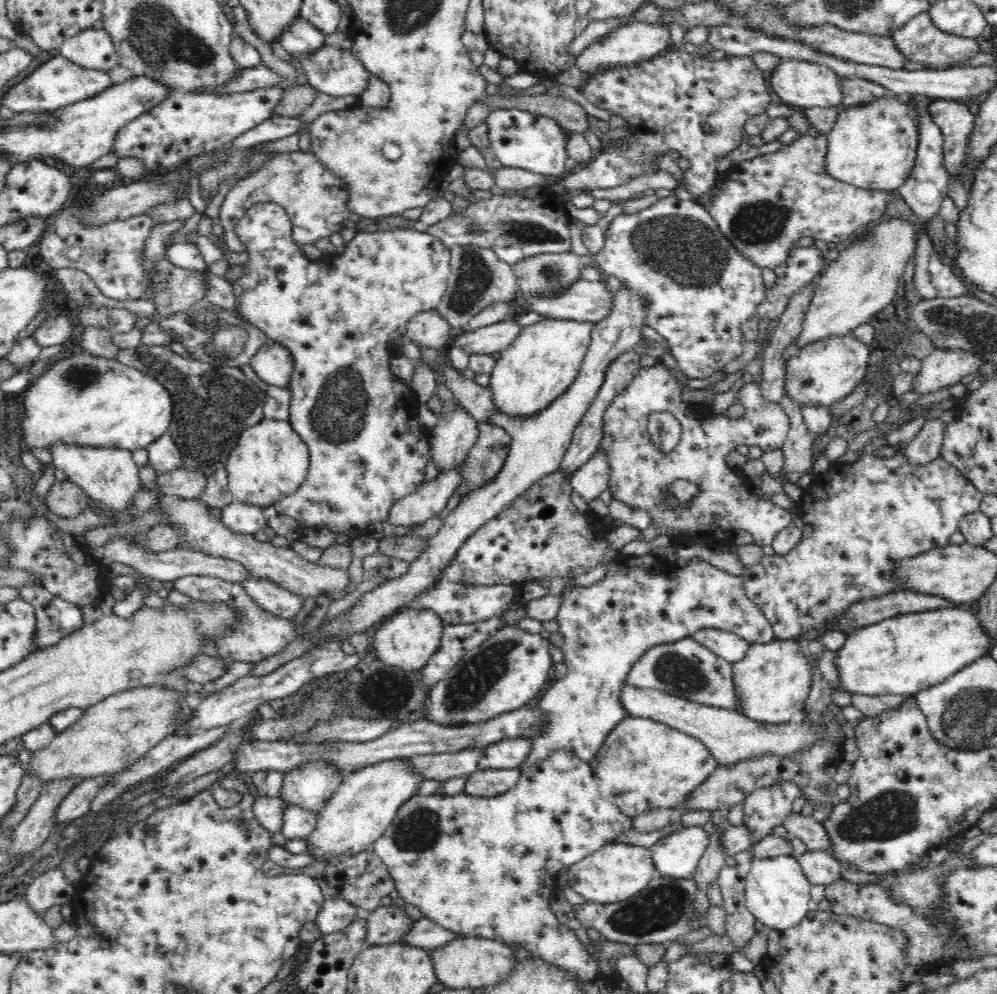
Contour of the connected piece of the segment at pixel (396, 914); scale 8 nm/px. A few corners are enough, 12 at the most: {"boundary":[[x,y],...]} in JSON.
{"boundary":[[400,903],[369,912],[369,946],[398,942],[415,922]]}

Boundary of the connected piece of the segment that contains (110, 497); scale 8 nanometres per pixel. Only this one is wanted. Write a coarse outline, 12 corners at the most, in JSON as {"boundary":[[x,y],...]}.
{"boundary":[[54,443],[55,468],[109,511],[141,488],[131,450]]}

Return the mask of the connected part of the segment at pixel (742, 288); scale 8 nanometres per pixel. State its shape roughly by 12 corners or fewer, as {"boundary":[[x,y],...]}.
{"boundary":[[686,195],[621,213],[594,265],[681,376],[742,354],[762,269]]}

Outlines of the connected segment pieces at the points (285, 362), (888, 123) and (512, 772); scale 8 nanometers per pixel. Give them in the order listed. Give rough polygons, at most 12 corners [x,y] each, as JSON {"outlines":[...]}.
{"outlines":[[[269,340],[250,365],[268,386],[287,387],[293,358]],[[909,94],[839,108],[826,174],[899,190],[916,162]],[[520,768],[477,770],[464,792],[504,794],[516,786]]]}

